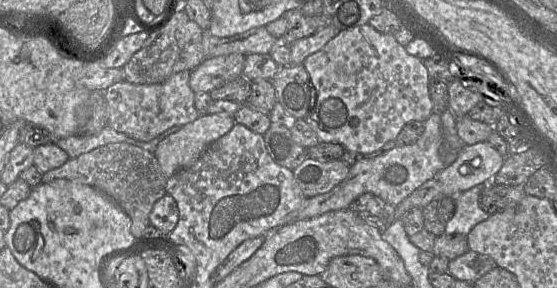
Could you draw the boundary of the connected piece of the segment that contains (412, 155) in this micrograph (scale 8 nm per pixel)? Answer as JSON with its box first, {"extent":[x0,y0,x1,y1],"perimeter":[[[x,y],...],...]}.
{"extent":[286,113,444,224],"perimeter":[[[432,113],[424,121],[424,131],[418,140],[409,145],[396,145],[393,149],[374,158],[363,158],[350,166],[347,177],[329,192],[306,198],[302,206],[286,217],[286,224],[311,219],[329,211],[348,209],[350,204],[363,193],[371,193],[397,206],[428,180],[443,170],[444,163],[439,155],[442,143],[440,114]]]}

